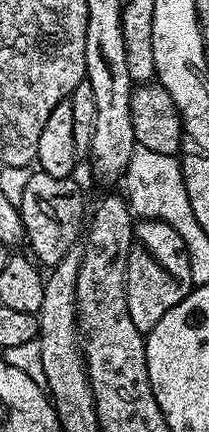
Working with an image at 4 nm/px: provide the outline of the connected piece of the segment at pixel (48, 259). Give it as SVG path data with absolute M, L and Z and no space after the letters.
M34 171L23 191L20 205L21 221L25 227L25 240L32 259L41 266L52 266L60 262L63 254L78 243L87 220L85 196L73 178L51 178L51 174Z

